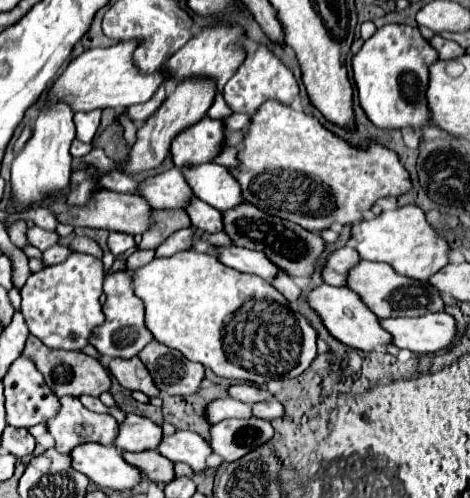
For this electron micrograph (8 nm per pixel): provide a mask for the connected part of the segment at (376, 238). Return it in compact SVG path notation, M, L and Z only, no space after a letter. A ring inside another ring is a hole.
M416 205L398 207L392 211L382 211L370 221L360 221L352 225L350 237L356 241L356 251L364 261L388 263L398 275L426 281L448 263L448 243L430 227L426 215Z

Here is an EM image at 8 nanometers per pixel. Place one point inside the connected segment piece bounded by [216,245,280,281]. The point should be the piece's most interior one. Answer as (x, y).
(238, 258)

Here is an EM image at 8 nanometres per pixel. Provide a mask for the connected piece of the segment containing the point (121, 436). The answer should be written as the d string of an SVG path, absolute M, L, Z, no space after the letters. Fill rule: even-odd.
M126 413L124 421L118 425L118 437L114 445L122 451L146 451L156 449L156 443L162 439L160 425L152 423L146 417Z

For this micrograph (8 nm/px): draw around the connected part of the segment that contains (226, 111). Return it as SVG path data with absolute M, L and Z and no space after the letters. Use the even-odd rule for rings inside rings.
M218 91L218 93L216 93L216 99L214 99L214 103L212 103L212 107L208 109L208 115L210 115L212 119L224 119L224 117L228 117L230 113L232 113L230 107L224 103L222 93Z

